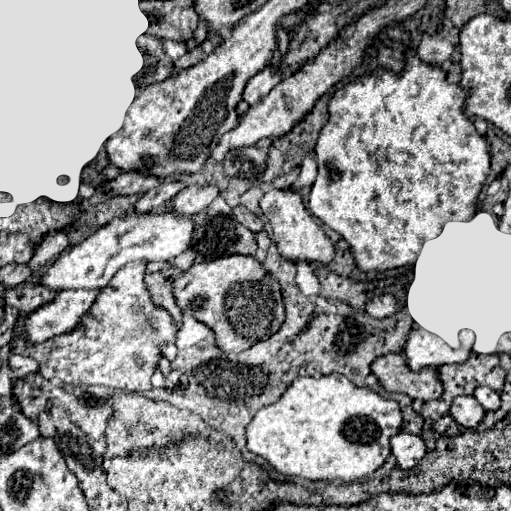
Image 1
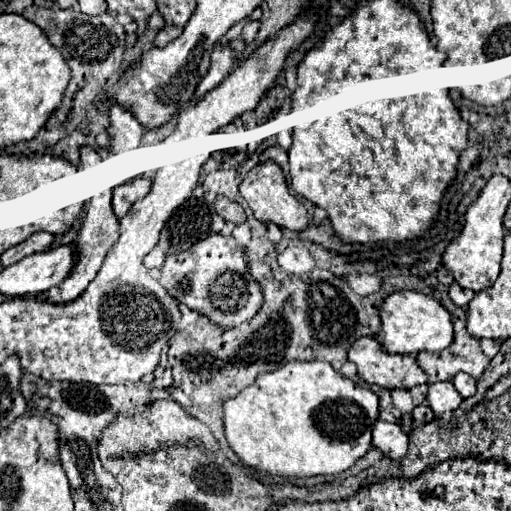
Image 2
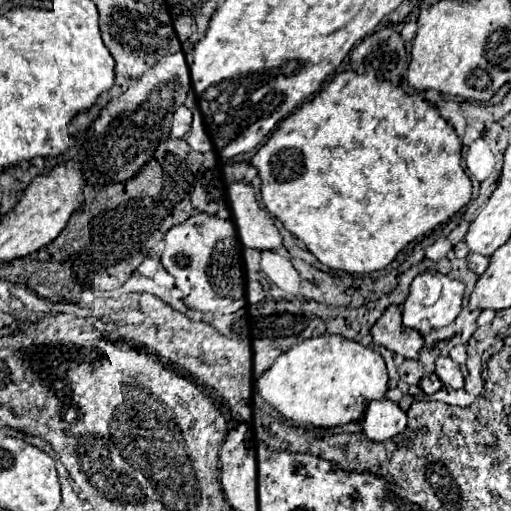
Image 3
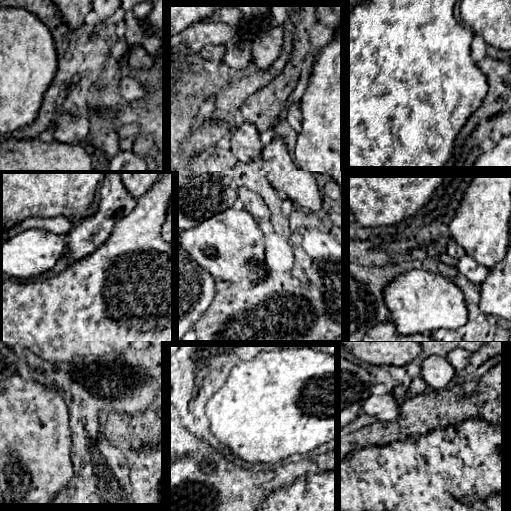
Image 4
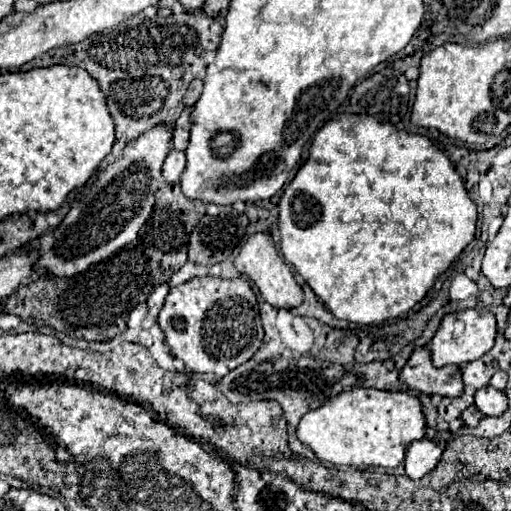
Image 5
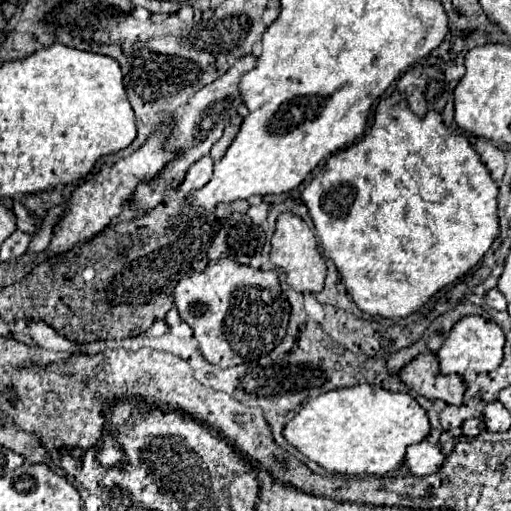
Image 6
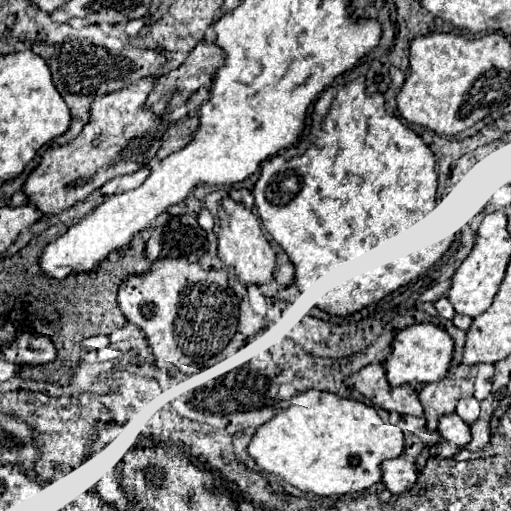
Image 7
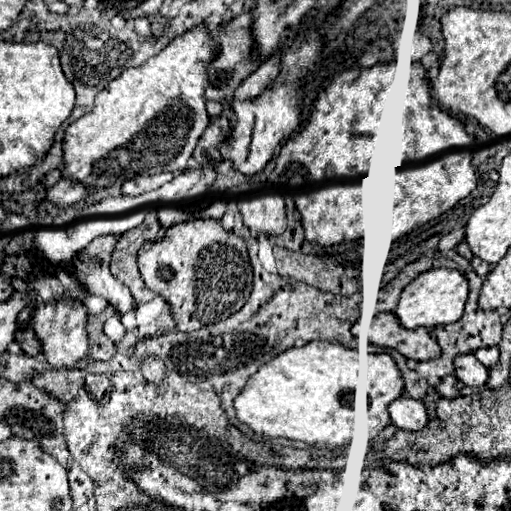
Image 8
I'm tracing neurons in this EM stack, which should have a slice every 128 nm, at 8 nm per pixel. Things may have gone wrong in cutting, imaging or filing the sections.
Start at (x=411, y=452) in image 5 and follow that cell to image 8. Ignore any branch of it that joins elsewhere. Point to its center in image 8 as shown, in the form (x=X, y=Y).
(x=407, y=413)

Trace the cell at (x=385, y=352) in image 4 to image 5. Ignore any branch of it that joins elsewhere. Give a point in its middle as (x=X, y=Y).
(x=419, y=373)

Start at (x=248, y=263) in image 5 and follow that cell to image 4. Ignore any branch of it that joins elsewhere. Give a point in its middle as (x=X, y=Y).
(x=288, y=173)

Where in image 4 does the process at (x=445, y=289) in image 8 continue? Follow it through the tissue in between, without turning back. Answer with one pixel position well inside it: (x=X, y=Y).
(x=419, y=302)

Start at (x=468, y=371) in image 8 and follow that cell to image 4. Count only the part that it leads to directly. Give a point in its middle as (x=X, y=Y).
(x=436, y=372)

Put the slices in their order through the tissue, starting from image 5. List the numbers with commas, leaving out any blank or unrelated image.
5, 3, 6, 7, 8, 1, 2, 4

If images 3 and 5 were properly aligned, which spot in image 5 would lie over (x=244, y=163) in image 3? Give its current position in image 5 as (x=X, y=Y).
(x=266, y=203)

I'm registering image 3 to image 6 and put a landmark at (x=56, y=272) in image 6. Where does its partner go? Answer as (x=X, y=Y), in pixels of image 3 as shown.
(x=39, y=244)

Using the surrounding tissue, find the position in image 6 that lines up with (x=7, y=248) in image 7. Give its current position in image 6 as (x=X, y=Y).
(x=62, y=243)

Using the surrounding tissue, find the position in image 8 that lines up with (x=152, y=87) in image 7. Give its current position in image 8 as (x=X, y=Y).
(x=167, y=79)

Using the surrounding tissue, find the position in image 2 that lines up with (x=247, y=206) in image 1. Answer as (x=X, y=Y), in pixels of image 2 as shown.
(x=225, y=190)

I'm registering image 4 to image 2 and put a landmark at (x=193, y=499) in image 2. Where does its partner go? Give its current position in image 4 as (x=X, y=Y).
(x=189, y=492)

